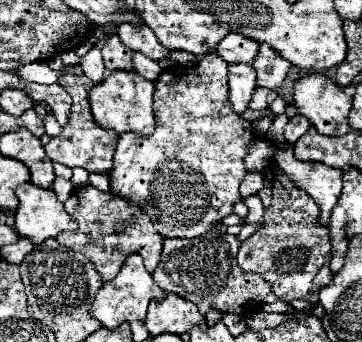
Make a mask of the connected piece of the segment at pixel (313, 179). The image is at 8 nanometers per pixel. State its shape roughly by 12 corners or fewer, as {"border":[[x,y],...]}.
{"border":[[281,147],[277,165],[319,205],[319,225],[329,227],[341,193],[339,169],[295,161]]}

